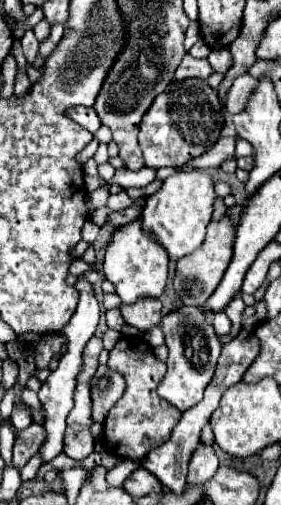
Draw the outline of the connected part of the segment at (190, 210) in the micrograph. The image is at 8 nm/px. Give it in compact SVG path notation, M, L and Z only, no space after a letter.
M182 171L178 175L172 175L154 195L148 197L140 215L142 231L164 247L170 261L178 261L202 245L206 225L212 219L214 197L214 181L210 175L202 171Z

